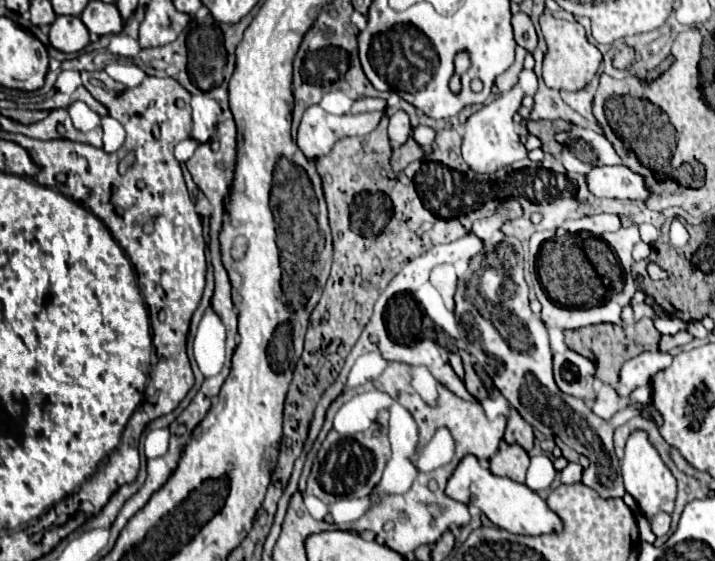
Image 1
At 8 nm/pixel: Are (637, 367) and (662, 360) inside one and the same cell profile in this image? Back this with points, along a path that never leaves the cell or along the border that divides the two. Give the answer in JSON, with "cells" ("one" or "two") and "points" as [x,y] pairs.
{"cells":"one","points":[[649,366]]}

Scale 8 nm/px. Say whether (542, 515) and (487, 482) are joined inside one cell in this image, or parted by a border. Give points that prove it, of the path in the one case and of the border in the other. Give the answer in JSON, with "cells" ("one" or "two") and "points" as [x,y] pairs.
{"cells":"one","points":[[524,517]]}

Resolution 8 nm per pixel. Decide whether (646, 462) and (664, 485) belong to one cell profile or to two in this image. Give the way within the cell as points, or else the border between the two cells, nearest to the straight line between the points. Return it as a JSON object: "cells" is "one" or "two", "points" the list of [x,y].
{"cells":"one","points":[[649,478]]}

